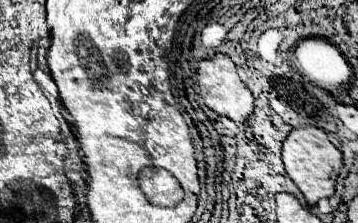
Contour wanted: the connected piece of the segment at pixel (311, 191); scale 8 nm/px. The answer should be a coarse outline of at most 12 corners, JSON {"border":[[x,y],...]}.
{"border":[[316,126],[282,142],[288,176],[310,206],[332,198],[342,152]]}

